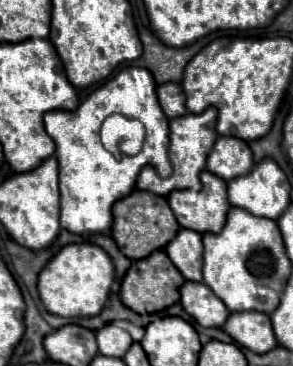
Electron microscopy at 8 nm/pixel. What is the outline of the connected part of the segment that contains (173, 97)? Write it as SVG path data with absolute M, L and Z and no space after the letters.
M164 83L158 87L158 101L162 105L162 111L168 119L180 117L186 113L184 105L184 91L178 83Z

